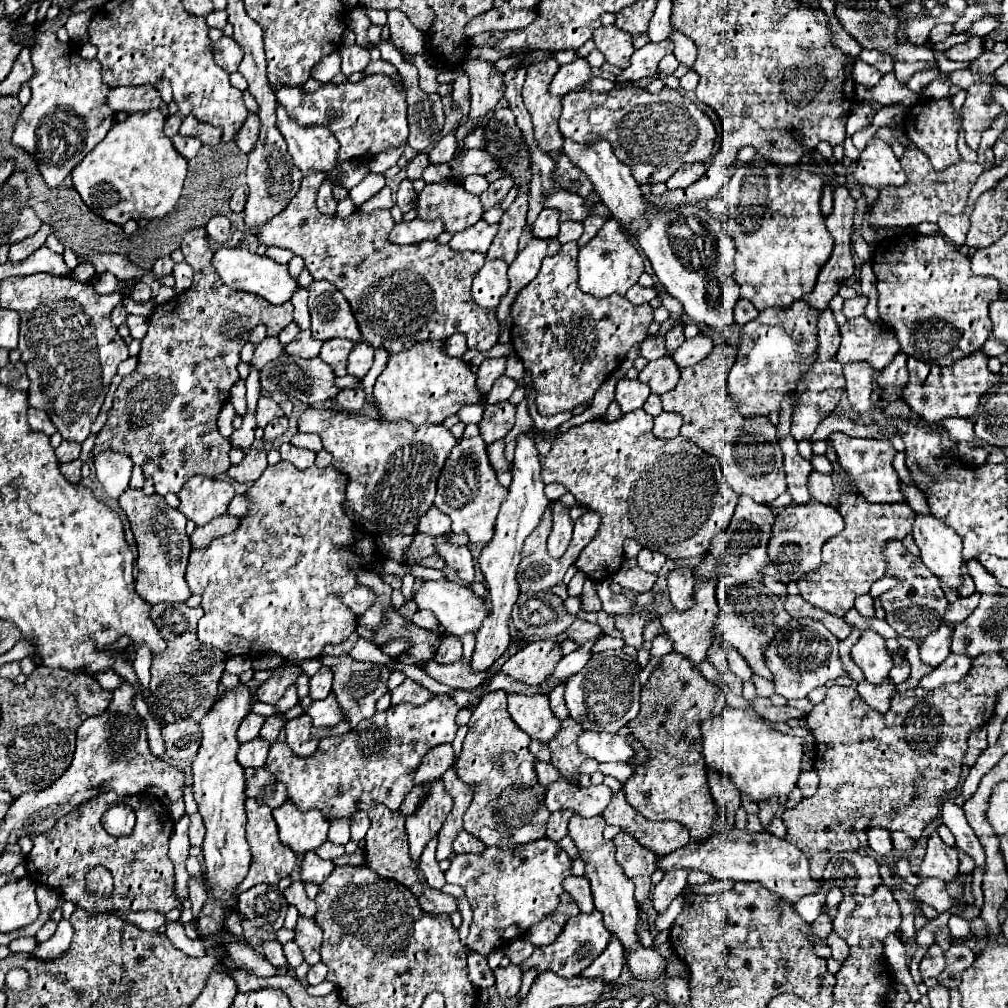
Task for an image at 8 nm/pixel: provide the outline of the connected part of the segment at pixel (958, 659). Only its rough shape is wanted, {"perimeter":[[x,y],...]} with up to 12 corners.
{"perimeter":[[955,653],[943,665],[925,675],[919,685],[937,685],[961,681],[969,673],[973,659]]}

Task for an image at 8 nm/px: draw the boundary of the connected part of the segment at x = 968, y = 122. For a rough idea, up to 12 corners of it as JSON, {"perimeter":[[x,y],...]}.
{"perimeter":[[991,85],[967,89],[961,109],[965,141],[979,149],[985,125],[1003,107]]}

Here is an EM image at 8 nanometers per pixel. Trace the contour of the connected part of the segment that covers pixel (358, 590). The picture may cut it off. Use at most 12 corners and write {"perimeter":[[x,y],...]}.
{"perimeter":[[357,583],[341,597],[357,617],[375,603],[373,589]]}

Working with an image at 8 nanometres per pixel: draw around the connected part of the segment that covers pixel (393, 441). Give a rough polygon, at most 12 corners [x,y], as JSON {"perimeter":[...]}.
{"perimeter":[[307,407],[347,505],[413,535],[457,443],[441,423]]}

